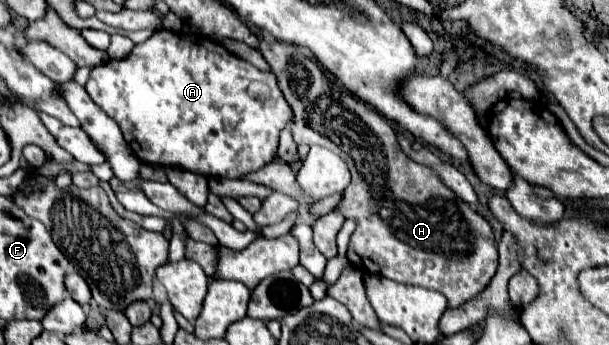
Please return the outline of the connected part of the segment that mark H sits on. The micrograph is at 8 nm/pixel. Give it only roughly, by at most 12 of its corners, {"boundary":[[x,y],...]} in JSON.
{"boundary":[[294,44],[260,52],[296,144],[336,152],[348,260],[456,308],[498,268],[490,222]]}

